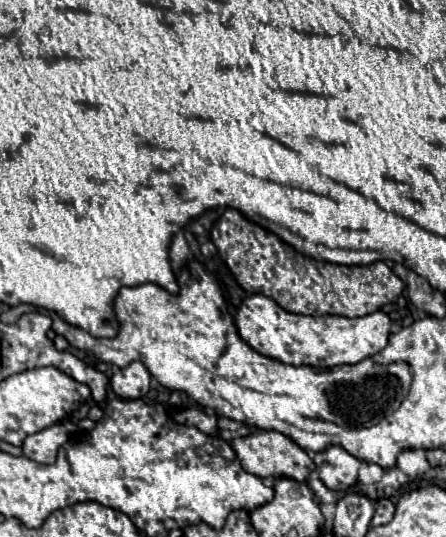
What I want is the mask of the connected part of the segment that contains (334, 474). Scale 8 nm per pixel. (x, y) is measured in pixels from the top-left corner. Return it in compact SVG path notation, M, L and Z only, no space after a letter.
M332 446L314 456L320 480L330 490L350 490L358 482L360 460L348 454L342 446Z

